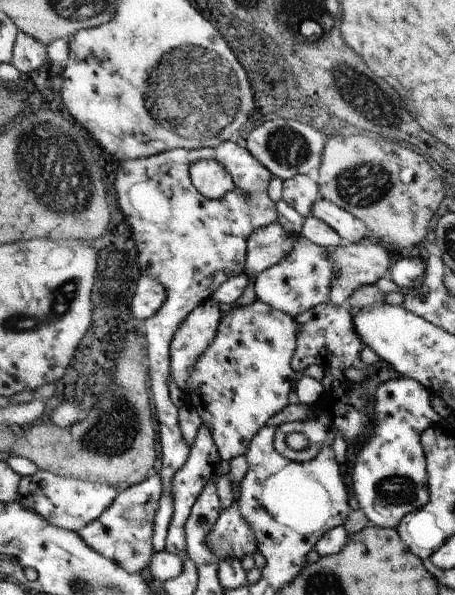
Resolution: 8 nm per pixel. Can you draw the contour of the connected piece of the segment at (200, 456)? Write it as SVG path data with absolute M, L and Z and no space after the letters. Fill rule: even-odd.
M201 425L195 441L190 447L186 462L175 472L172 479L173 513L169 524L168 550L175 555L180 555L183 558L187 557L185 522L200 491L205 487L207 480L211 479L216 463L219 460L221 459L218 447L213 441L210 429L205 425Z

